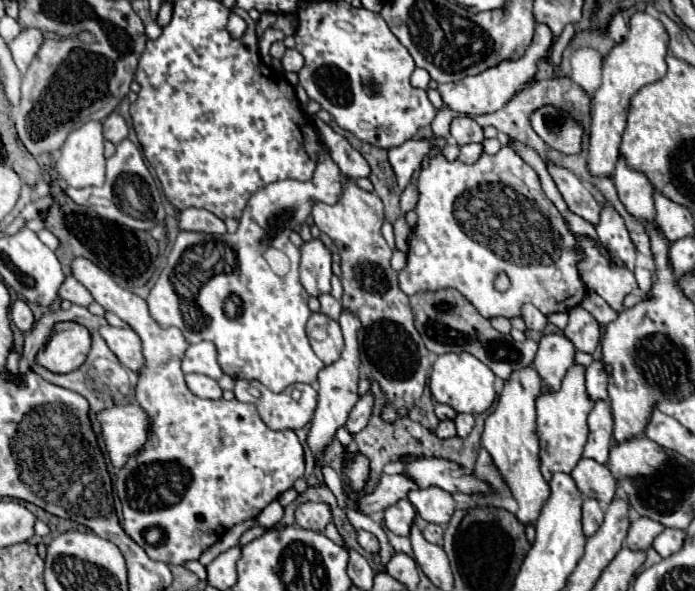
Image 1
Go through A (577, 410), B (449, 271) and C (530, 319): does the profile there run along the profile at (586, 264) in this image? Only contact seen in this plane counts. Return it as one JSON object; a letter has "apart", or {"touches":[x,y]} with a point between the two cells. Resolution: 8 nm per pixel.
{"A":"apart","B":{"touches":[577,265]},"C":"apart"}

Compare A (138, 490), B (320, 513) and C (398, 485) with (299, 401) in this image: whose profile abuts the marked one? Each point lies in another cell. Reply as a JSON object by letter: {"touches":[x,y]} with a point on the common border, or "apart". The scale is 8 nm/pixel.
{"A":{"touches":[261,417]},"B":"apart","C":"apart"}

